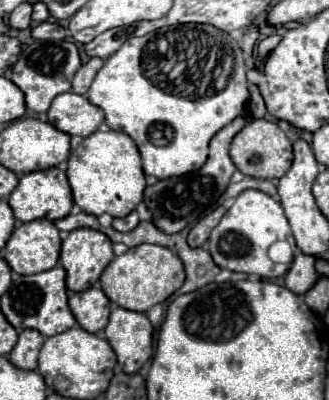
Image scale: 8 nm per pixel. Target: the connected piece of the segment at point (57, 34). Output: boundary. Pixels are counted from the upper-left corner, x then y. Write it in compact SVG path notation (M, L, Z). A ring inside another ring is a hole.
M40 22L32 26L32 38L36 40L62 40L66 38L66 30L58 22Z

